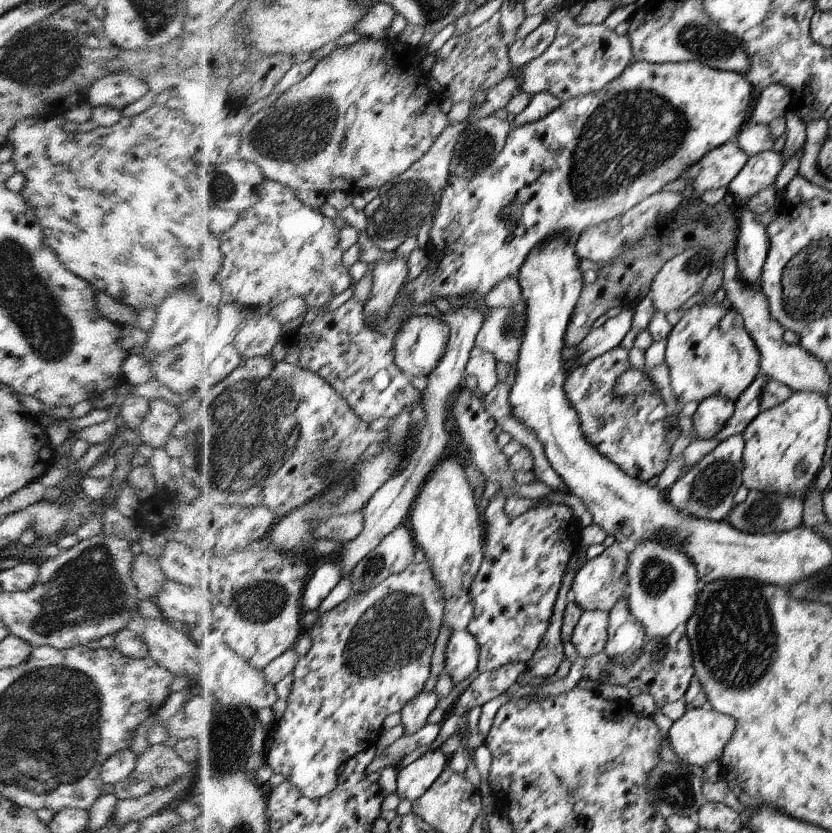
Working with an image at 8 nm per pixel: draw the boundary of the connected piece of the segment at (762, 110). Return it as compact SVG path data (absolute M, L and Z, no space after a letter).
M773 84L759 91L755 109L752 110L752 123L769 125L774 118L784 116L790 109L792 94L788 87Z

